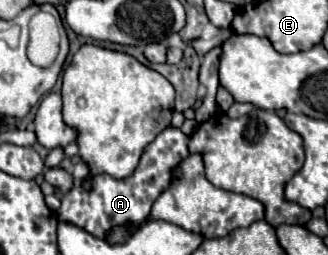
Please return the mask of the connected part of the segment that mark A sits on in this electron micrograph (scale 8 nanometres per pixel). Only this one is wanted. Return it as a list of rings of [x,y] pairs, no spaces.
[[[179,128],[163,130],[143,152],[139,166],[129,178],[117,180],[109,174],[97,174],[91,180],[91,190],[85,190],[79,182],[61,196],[61,208],[57,218],[61,222],[75,224],[97,238],[107,238],[115,226],[125,226],[129,234],[133,234],[143,222],[147,222],[151,214],[151,206],[167,190],[173,182],[173,168],[179,166],[187,156],[189,137],[185,136]]]

